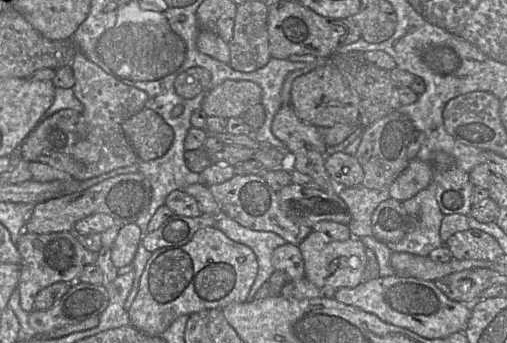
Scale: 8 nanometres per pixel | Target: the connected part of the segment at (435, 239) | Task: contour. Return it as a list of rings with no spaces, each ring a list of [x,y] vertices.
[[[436,179],[414,197],[402,201],[405,210],[417,218],[415,229],[399,242],[387,244],[394,252],[408,252],[429,256],[434,249],[446,245],[441,239],[440,229],[446,216],[438,202]]]

